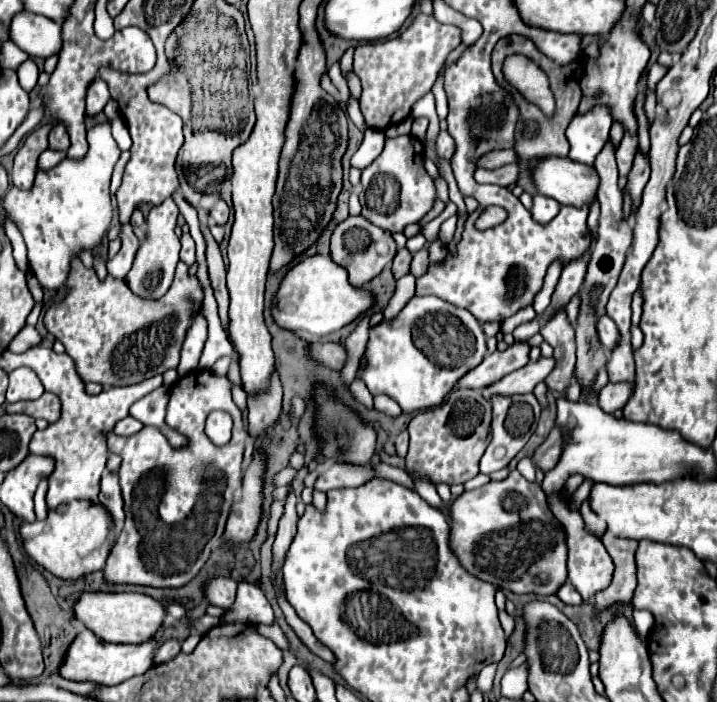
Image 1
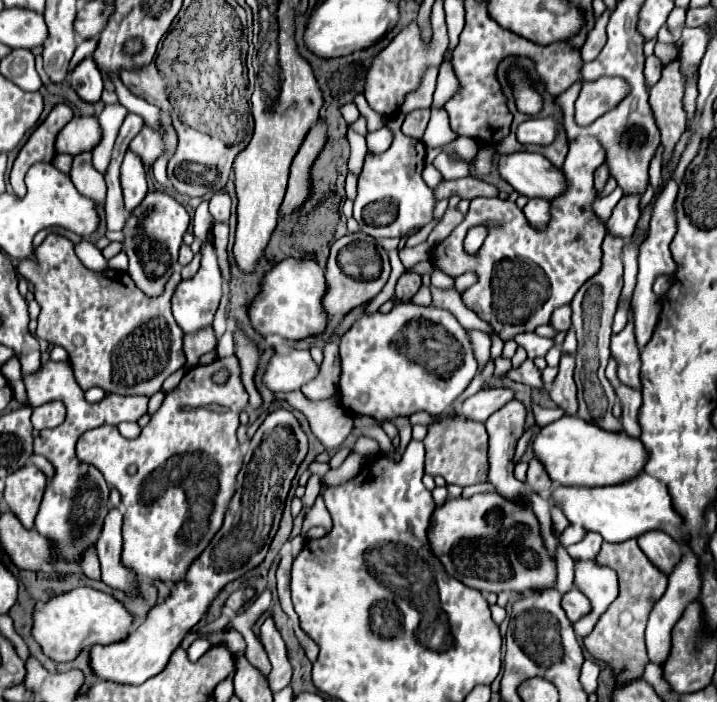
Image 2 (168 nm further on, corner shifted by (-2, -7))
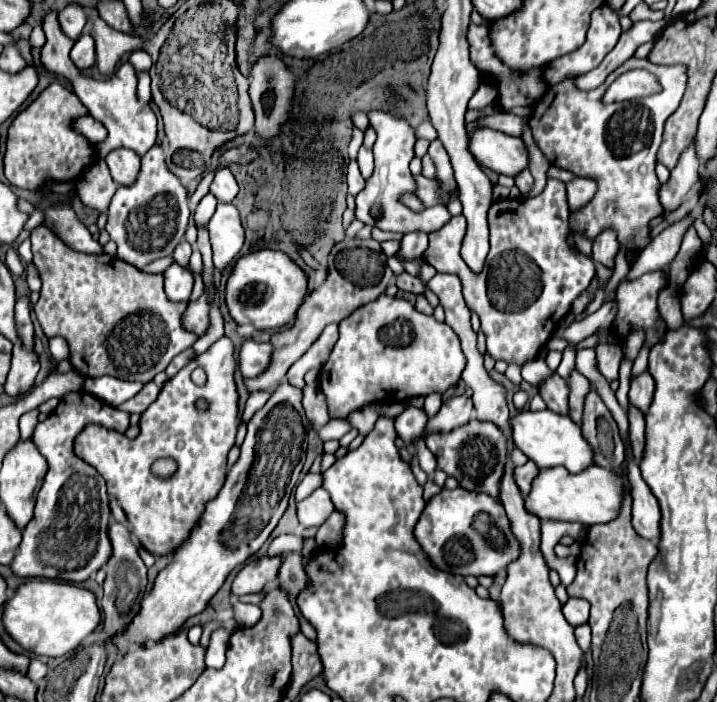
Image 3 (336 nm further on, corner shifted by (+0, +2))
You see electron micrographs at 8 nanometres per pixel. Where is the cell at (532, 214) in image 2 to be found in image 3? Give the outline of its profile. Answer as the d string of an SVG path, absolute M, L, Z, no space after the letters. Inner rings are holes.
M525 169L523 173L519 173L519 175L515 177L515 185L519 187L521 195L527 195L527 193L533 189L533 175Z

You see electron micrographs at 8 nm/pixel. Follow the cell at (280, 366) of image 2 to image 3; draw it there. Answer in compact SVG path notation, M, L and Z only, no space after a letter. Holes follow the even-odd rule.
M253 339L243 343L241 355L239 355L239 369L243 377L255 379L257 375L261 375L261 371L265 371L265 367L269 367L271 361L273 361L271 343L257 343Z

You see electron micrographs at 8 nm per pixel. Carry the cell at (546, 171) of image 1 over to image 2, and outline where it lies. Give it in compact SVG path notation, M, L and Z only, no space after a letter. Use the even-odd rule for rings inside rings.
M511 152L511 156L499 158L497 170L507 184L527 198L543 196L545 200L551 200L565 190L561 170L551 166L551 162L541 154Z

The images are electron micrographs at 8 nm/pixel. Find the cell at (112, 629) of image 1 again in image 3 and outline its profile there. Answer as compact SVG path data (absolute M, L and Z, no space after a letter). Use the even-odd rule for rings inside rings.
M27 581L15 597L5 603L3 623L9 635L37 657L61 657L75 651L81 641L101 623L101 609L95 593L61 581Z

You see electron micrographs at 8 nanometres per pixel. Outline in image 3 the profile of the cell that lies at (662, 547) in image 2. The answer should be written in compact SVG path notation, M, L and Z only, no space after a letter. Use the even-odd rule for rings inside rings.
M629 459L629 475L627 477L633 487L633 491L631 491L631 495L633 495L633 529L643 539L651 539L653 543L659 543L661 509L659 509L655 495L643 481L639 467L633 463L633 459Z

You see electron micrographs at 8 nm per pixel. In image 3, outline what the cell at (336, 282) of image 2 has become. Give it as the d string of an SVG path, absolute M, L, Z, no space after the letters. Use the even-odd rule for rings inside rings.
M335 245L335 249L333 249L331 255L329 255L329 269L327 269L325 281L321 283L321 287L317 287L315 291L311 291L311 293L305 297L305 301L303 301L303 305L301 305L301 309L299 309L299 313L297 313L297 321L293 323L293 327L289 327L289 329L285 329L285 331L281 331L281 333L275 333L275 335L271 337L271 343L273 343L273 347L275 347L273 363L271 363L269 369L267 369L263 375L259 375L257 379L245 379L245 385L247 385L249 391L271 389L271 387L279 385L279 383L283 381L287 369L311 347L311 343L321 335L321 331L323 331L329 323L341 323L341 319L345 319L347 315L351 315L357 307L373 301L373 299L377 299L377 297L387 289L389 279L393 277L391 269L389 269L387 265L383 265L383 277L381 277L375 285L357 287L355 283L351 283L347 277L343 277L343 275L337 271L337 267L335 267L335 263L333 263L333 259L335 259L337 253L339 253L339 245Z

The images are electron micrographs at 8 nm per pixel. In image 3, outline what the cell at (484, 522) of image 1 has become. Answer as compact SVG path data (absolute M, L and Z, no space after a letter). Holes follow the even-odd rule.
M463 487L453 491L441 489L439 495L427 501L415 525L415 537L435 567L463 577L495 577L521 555L521 547L501 503L483 491L467 491Z

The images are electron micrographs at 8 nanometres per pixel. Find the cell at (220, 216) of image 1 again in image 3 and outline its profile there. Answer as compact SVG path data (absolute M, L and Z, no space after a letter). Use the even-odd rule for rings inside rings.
M219 169L215 173L213 183L211 183L211 193L217 197L217 201L231 203L235 199L237 191L239 191L239 187L237 187L237 181L231 175L231 171L229 169Z

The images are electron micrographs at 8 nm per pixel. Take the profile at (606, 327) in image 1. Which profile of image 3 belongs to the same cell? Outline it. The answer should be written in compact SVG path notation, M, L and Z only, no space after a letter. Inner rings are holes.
M641 373L637 377L631 379L631 391L629 391L629 401L635 407L641 407L641 411L645 413L651 405L653 399L653 391L655 391L655 381L649 373Z

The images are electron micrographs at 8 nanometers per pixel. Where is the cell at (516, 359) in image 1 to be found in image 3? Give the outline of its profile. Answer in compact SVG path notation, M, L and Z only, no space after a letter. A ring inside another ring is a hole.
M551 373L549 377L545 377L539 383L539 395L543 397L543 401L547 403L547 407L551 411L563 413L567 415L567 395L569 395L569 387L565 383L563 377L559 377L557 373Z

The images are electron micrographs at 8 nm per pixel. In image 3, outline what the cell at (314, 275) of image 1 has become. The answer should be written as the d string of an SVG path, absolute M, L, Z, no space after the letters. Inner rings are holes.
M253 251L241 257L227 279L227 307L239 325L253 325L255 329L281 329L293 325L297 311L307 295L307 273L283 251Z

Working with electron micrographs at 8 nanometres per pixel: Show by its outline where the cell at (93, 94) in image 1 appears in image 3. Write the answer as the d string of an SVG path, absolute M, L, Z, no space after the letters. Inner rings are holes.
M87 31L81 33L81 37L75 41L71 49L71 59L79 71L85 71L95 65L95 43Z

